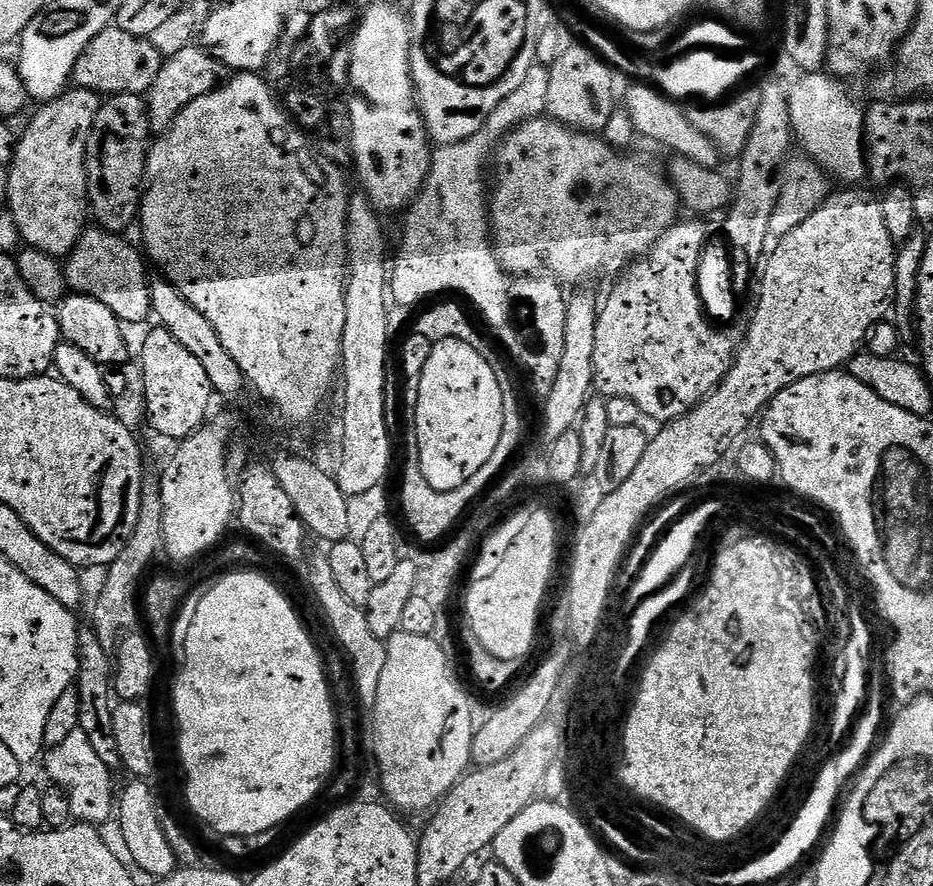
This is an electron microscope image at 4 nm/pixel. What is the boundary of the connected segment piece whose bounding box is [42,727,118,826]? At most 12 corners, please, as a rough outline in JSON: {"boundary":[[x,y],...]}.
{"boundary":[[79,727],[47,749],[73,821],[99,826],[118,803],[113,769]]}

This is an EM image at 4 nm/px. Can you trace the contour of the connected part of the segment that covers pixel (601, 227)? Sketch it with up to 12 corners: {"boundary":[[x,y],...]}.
{"boundary":[[525,120],[494,156],[505,273],[565,285],[677,223],[669,177]]}

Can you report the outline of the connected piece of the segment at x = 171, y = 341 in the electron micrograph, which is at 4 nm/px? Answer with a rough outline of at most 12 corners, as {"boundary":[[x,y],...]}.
{"boundary":[[167,329],[143,347],[147,427],[179,442],[209,419],[204,367]]}

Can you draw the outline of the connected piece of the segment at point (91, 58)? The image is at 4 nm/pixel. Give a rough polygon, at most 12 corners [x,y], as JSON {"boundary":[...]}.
{"boundary":[[111,26],[82,51],[71,83],[144,96],[165,55]]}

